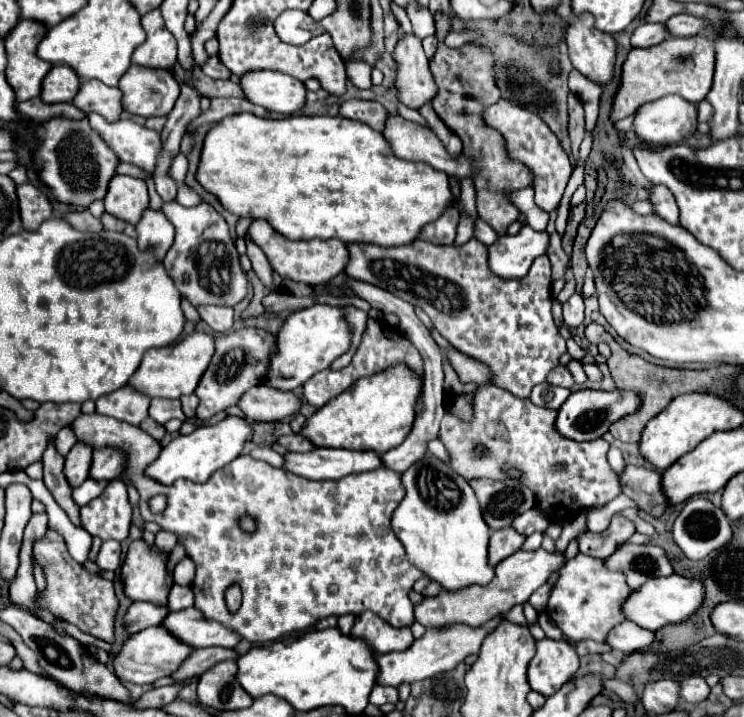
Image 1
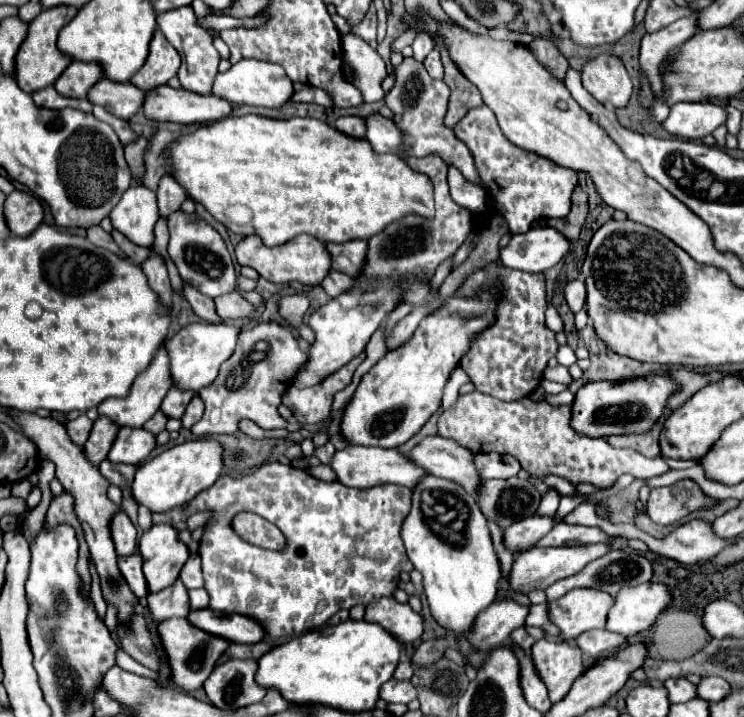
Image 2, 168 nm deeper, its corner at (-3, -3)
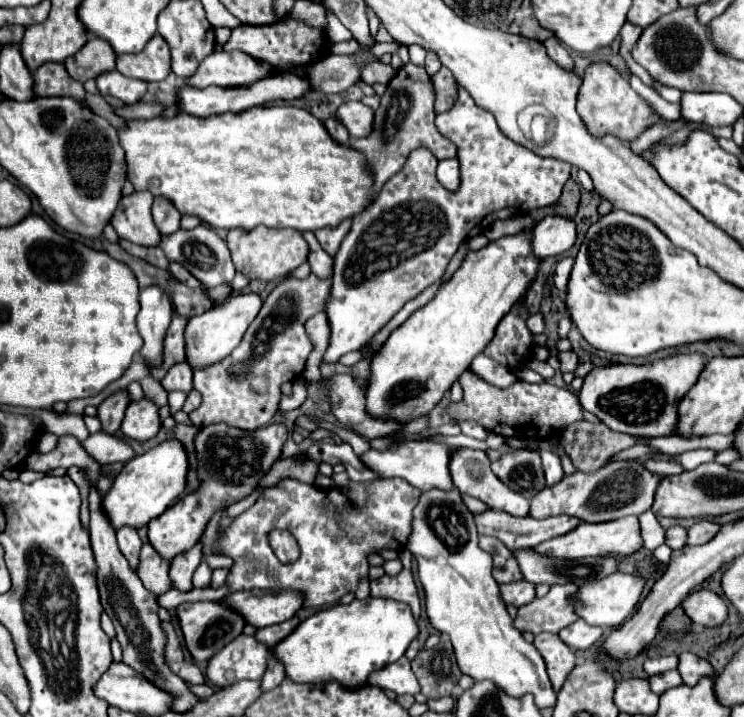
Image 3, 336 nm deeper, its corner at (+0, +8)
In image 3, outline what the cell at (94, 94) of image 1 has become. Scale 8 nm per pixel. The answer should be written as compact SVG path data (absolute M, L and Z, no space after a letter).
M113 70L97 76L97 88L103 96L115 96L125 104L133 104L135 100L143 98L147 82L141 82L137 78L127 78L117 70Z

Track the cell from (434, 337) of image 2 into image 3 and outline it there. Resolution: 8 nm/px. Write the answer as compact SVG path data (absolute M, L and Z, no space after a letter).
M523 230L513 236L503 236L489 242L477 252L469 252L461 262L459 270L443 284L437 296L415 314L411 314L385 342L385 346L373 356L371 362L371 380L367 384L367 410L369 414L383 418L391 416L401 422L415 420L423 414L429 414L451 384L469 368L471 360L485 350L485 344L491 342L497 324L501 318L525 296L527 288L537 278L539 260L531 248L531 232Z

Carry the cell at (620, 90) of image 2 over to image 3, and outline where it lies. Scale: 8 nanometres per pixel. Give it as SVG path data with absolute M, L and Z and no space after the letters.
M595 62L587 68L579 100L577 100L577 112L587 126L589 134L601 138L607 134L617 136L621 142L633 142L639 138L645 130L651 128L649 116L655 114L655 110L629 86L629 82L607 62Z

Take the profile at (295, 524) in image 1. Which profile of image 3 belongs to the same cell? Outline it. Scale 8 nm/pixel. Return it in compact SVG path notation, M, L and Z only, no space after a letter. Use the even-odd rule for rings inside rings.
M283 478L277 486L267 490L247 512L237 516L233 524L223 532L221 540L217 540L215 544L217 554L231 556L235 560L233 568L229 570L227 584L231 586L233 592L251 590L251 588L293 588L305 594L305 608L337 604L341 596L345 596L347 592L355 592L359 578L367 576L369 572L367 554L373 554L379 548L399 550L401 542L409 540L413 508L417 506L419 496L421 490L413 488L405 480L393 480L393 478L373 480L365 484L351 482L347 488L331 488L331 490L321 490L303 484L295 478ZM273 530L289 530L299 542L301 556L295 564L281 564L279 558L273 554L269 546L269 532Z

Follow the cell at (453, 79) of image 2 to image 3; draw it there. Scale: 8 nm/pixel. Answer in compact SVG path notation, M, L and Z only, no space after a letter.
M443 66L435 76L433 76L433 90L435 90L435 112L447 112L453 108L457 100L457 80L453 74Z

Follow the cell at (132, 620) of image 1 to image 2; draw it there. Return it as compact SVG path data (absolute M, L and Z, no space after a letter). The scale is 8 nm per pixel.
M180 579L174 583L174 587L166 587L156 595L148 595L148 611L154 623L162 623L172 617L186 617L190 611L190 603L188 591L180 583Z

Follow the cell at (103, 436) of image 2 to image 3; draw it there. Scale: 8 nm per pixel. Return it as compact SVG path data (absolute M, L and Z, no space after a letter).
M119 390L115 394L111 394L101 406L99 406L99 414L97 418L103 424L103 432L107 434L115 434L121 426L121 420L125 416L125 410L129 406L129 392L127 390Z

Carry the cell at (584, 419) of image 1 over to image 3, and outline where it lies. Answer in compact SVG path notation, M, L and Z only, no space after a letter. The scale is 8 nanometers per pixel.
M675 354L647 364L611 364L593 368L579 392L581 406L615 432L657 438L677 430L677 406L705 368L701 354Z

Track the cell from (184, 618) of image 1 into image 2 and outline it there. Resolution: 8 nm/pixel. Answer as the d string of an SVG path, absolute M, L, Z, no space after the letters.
M212 609L190 611L186 617L194 627L218 635L230 643L258 643L264 639L264 633L252 619L244 619L244 615L220 615Z

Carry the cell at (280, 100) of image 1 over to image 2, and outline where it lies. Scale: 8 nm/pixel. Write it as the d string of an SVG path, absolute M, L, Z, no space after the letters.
M242 59L240 63L232 65L226 73L216 75L212 93L216 97L230 101L232 105L254 105L254 107L278 109L290 101L290 97L294 95L294 85L280 65L264 63L258 59Z

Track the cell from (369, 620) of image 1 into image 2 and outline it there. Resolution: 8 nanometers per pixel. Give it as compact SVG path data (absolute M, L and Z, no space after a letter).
M378 599L366 605L364 621L382 625L400 643L408 645L422 635L422 617L410 611L410 605L402 605L396 599Z

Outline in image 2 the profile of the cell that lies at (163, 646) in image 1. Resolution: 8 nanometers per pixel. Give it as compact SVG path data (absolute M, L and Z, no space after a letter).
M168 619L158 625L158 637L164 647L164 653L168 657L168 667L170 667L170 681L172 685L180 687L182 691L190 693L196 691L198 687L204 685L208 675L212 673L216 661L222 657L226 647L230 645L226 639L208 635L196 627L192 627L186 619Z

